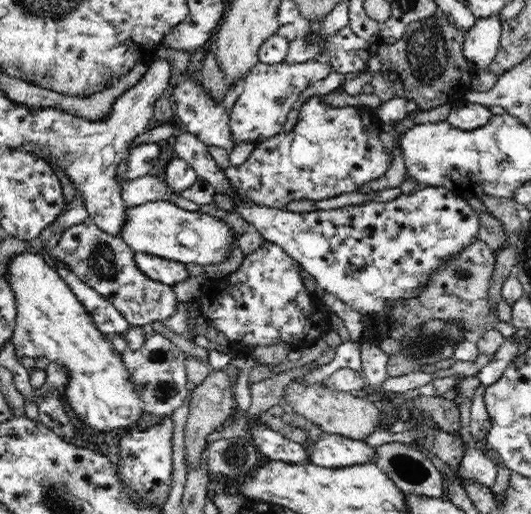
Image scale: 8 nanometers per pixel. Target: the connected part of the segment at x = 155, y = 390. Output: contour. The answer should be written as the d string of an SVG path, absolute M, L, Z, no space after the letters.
M153 334L146 338L140 350L121 356L125 369L129 371L131 383L135 387L135 391L139 393L139 399L143 402L144 414L162 418L176 412L177 408L183 405L187 398L187 359L173 342L161 334Z

